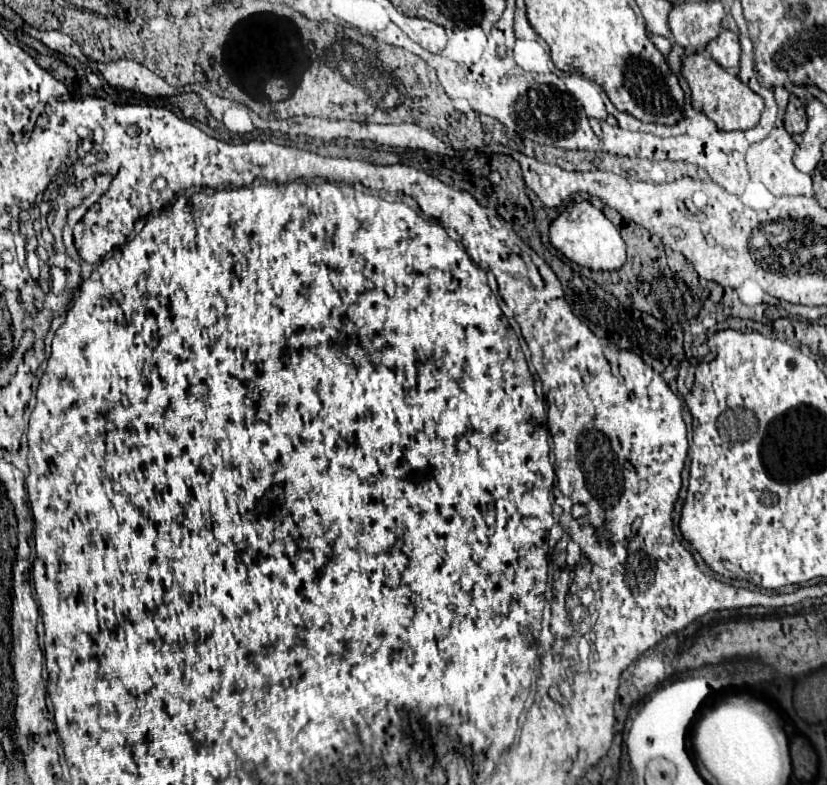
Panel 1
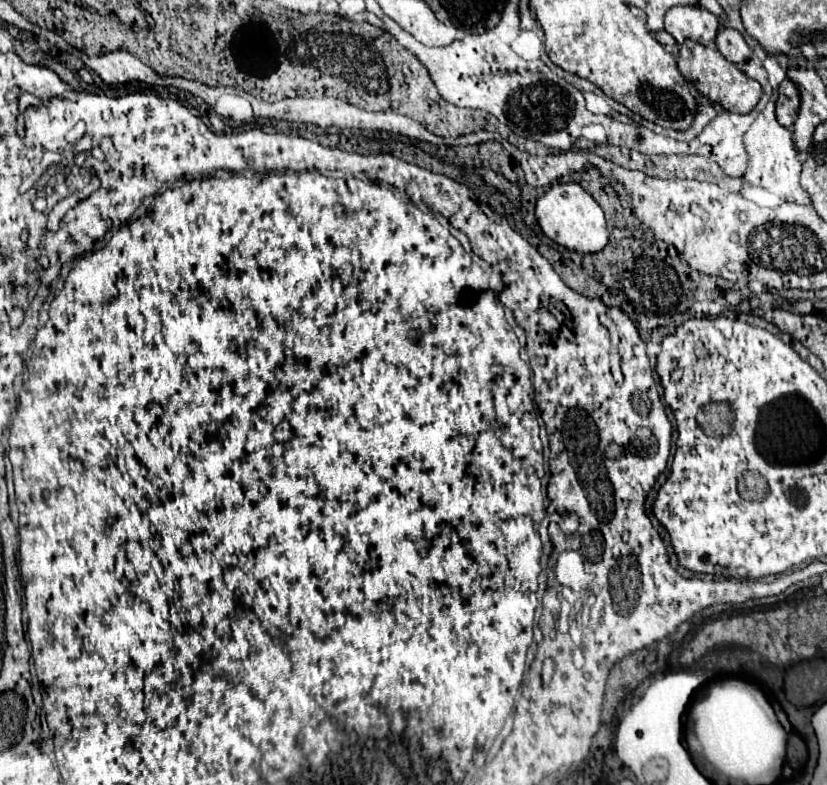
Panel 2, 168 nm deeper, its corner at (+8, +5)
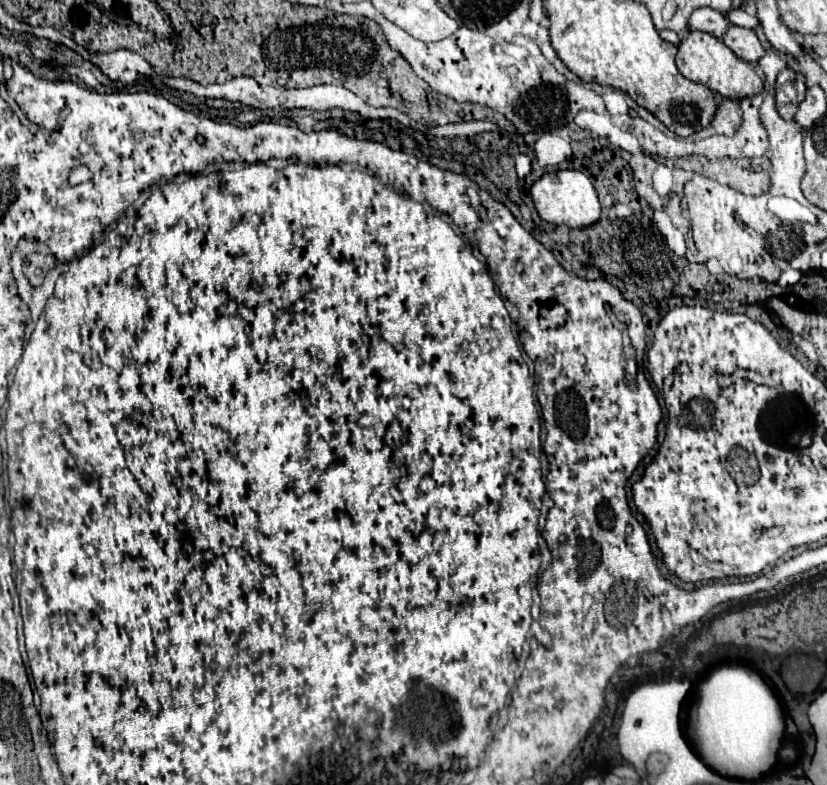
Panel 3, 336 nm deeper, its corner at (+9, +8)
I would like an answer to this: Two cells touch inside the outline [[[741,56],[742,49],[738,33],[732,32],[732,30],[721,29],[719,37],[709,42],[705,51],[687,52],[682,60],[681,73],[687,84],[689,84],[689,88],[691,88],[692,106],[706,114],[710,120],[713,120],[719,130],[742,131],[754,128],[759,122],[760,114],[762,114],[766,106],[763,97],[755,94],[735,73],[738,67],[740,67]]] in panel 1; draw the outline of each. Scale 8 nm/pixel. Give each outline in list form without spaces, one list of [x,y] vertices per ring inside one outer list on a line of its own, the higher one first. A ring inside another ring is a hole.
[[[721,29],[719,37],[707,44],[705,51],[724,70],[737,72],[742,56],[741,43],[738,33]]]
[[[707,51],[687,52],[682,62],[681,73],[687,84],[689,84],[689,88],[691,88],[692,106],[696,110],[706,114],[710,120],[713,120],[719,130],[750,130],[757,125],[760,120],[760,114],[762,114],[766,104],[764,104],[763,97],[755,94],[749,86],[746,86],[738,77],[737,73],[724,70],[722,66],[719,66],[711,58],[711,55]]]

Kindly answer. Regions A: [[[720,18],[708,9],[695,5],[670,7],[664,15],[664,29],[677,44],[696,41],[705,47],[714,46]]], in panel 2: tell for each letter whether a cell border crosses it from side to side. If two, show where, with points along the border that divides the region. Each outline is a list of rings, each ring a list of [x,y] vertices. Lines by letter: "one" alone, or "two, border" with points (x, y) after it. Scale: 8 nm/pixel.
A: one

